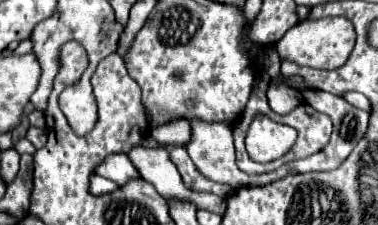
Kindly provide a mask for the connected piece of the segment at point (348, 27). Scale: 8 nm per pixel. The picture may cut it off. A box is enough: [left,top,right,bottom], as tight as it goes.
[276,17,356,70]

